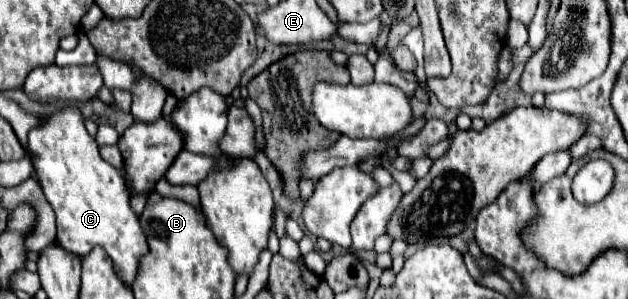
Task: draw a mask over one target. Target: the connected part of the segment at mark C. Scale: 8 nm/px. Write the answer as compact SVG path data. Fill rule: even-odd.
M65 107L57 113L43 117L41 125L33 127L29 131L27 155L33 163L35 177L41 183L41 189L43 189L47 201L51 203L55 215L57 215L57 239L59 239L59 243L67 251L77 253L81 257L85 257L95 245L101 245L107 251L107 255L113 259L117 273L127 283L133 283L135 273L137 273L137 265L139 265L139 257L143 253L147 253L147 241L145 241L143 231L139 227L139 219L129 205L131 191L125 185L121 171L117 167L113 167L111 163L107 163L99 155L99 145L87 133L85 119L83 119L81 111L77 107Z

